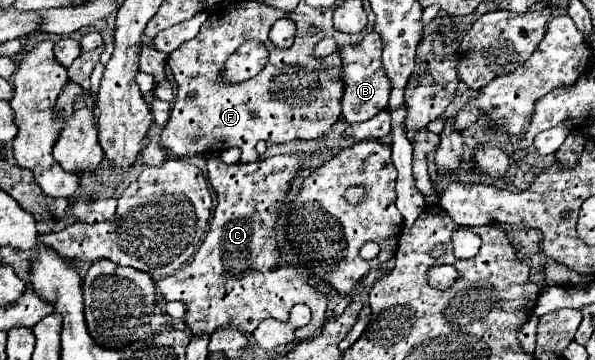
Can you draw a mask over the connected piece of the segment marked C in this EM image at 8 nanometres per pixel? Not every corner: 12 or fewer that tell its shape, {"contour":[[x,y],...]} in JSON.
{"contour":[[301,152],[207,160],[217,194],[189,264],[155,284],[195,336],[253,332],[327,292],[279,254]]}

